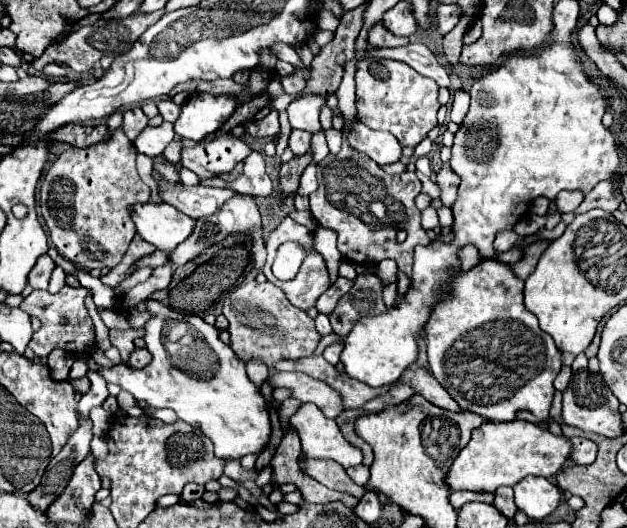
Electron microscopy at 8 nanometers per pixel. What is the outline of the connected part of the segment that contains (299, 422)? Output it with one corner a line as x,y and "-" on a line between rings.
302,403
290,417
290,425
300,437
302,453
314,459
332,459
346,469
362,463
362,451
350,445
334,419
328,419
312,403

